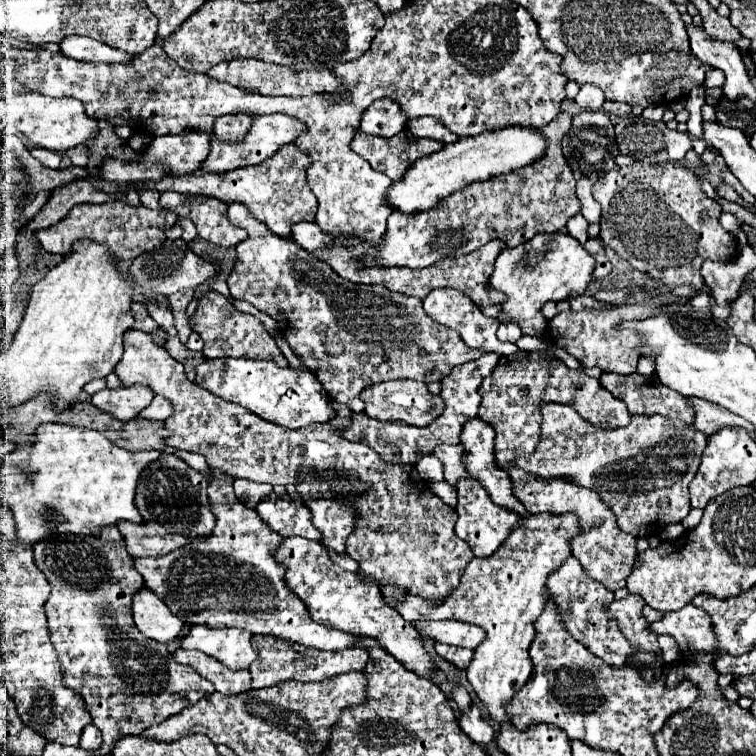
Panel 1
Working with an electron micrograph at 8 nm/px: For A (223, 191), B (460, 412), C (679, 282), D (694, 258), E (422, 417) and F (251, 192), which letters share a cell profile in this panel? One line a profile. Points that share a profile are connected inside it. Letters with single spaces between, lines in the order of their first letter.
A F
B
C D
E

